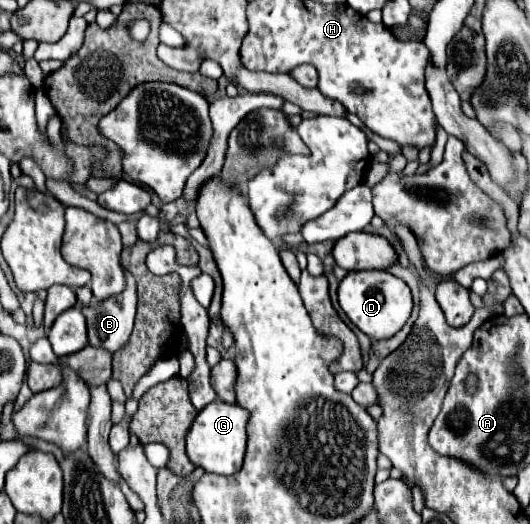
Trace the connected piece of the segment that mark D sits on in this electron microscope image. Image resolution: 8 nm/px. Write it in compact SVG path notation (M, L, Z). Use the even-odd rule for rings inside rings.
M351 271L339 283L339 305L351 323L371 339L391 339L409 321L413 313L413 295L409 285L389 271Z

